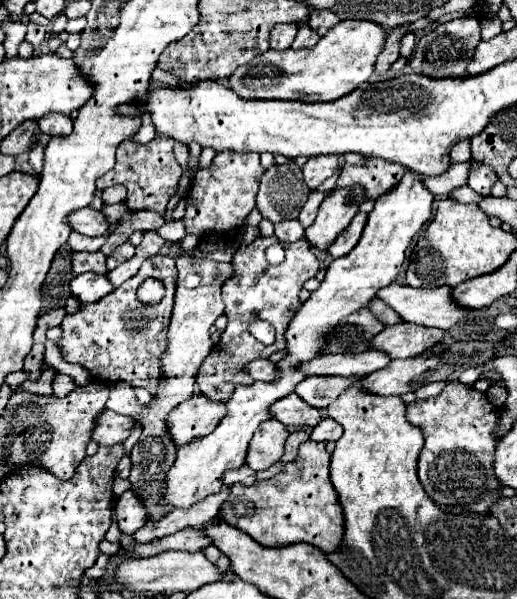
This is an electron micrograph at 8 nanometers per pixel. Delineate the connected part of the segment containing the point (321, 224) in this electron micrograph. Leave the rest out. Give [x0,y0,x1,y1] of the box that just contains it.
[305,184,365,250]

